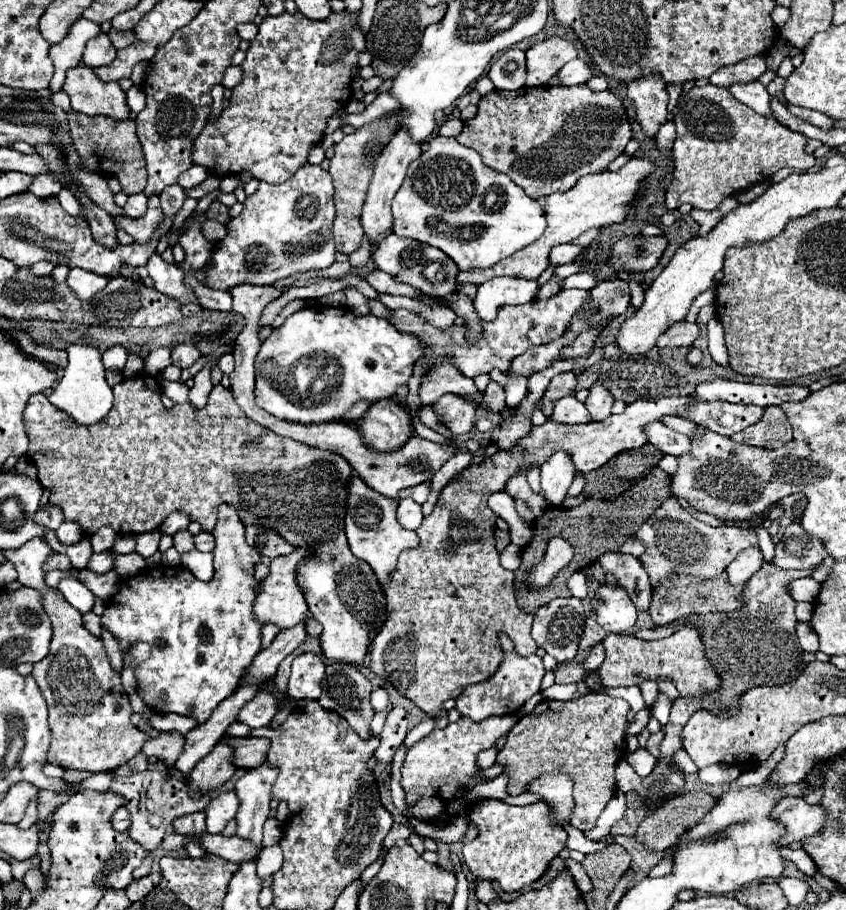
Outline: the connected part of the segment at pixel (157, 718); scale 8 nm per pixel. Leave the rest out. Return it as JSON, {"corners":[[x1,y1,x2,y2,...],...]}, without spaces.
{"corners":[[155,713,149,723,157,731,179,731,179,733,189,733,193,727,197,727,197,719,189,719,187,715,161,715]]}

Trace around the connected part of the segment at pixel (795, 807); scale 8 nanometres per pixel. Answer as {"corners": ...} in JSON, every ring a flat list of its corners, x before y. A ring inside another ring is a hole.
{"corners":[[785,797,773,809,773,817,777,817,787,827,787,833,781,839,781,845,787,847,793,841,801,841,821,831,827,819,827,809,819,803,809,805,803,797]]}

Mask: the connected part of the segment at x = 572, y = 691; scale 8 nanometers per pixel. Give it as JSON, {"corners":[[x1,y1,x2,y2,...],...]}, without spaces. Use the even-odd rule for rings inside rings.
{"corners":[[578,683,570,684,554,684,541,694,543,699,555,699,555,700,569,700,573,698,578,690]]}

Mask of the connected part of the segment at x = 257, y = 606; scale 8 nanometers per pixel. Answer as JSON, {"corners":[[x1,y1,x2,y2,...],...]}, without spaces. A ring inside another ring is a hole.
{"corners":[[295,549,293,553,289,555,281,555,281,557,275,557,271,559,269,563,269,575,265,579,259,581,259,589,257,589,257,597,253,601,253,617,267,625,267,623,273,623,277,625,281,631,283,629,289,629,289,627,295,627,297,623,305,621,307,615,309,615,309,609,307,609,307,603,305,603,305,597,303,597,303,591,299,589,299,585,295,583,295,567,297,567,297,561,301,557,305,557,307,551,305,549]]}

